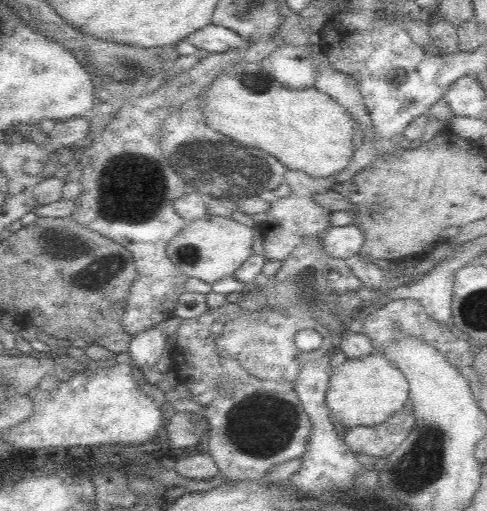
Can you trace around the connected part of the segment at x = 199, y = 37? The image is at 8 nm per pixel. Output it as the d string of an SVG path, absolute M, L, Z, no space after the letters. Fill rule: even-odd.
M209 24L201 30L197 30L195 34L191 34L187 38L195 48L207 52L207 54L223 54L235 48L247 48L247 40L243 36L239 36L237 32L223 28L223 26L215 26Z

